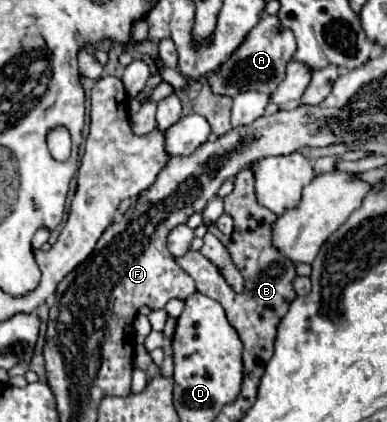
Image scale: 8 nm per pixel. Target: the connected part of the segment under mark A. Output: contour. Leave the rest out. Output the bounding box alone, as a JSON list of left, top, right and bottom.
[211,16,295,96]

